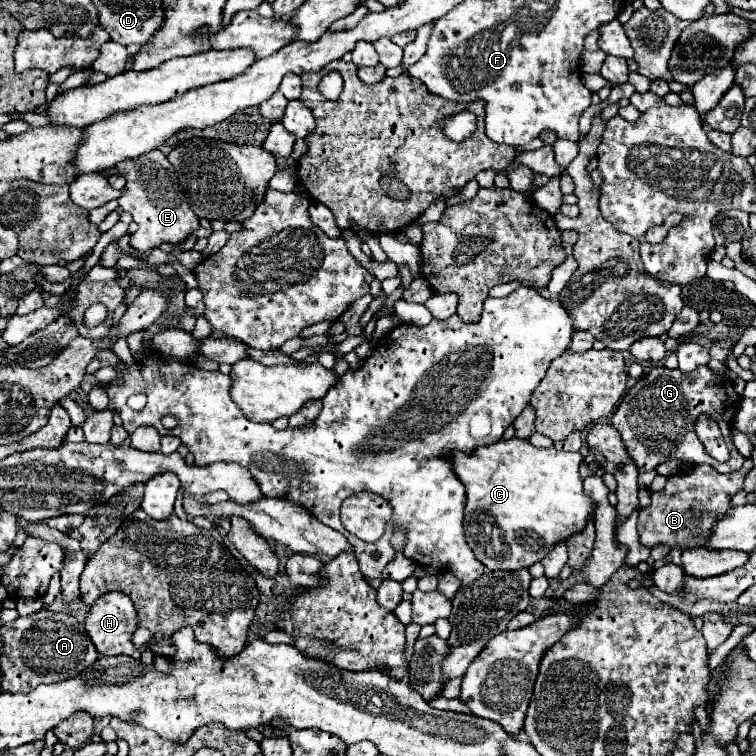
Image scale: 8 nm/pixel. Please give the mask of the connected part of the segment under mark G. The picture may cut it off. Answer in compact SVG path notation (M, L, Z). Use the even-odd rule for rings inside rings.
M658 366L630 388L630 392L624 396L622 404L612 416L612 426L620 432L622 442L636 462L638 472L650 472L658 464L676 458L692 464L710 464L720 474L728 474L740 470L744 462L744 456L732 444L732 422L736 418L738 404L740 396L736 394L734 382L728 374L716 374L708 366L700 366L690 374ZM700 414L708 414L712 420L718 422L722 438L730 448L728 462L716 462L706 454L702 442L694 432L694 422Z

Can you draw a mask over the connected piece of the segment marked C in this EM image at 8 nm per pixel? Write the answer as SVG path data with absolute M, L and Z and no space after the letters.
M500 440L492 446L478 448L470 456L464 452L452 454L452 466L466 486L466 508L464 508L464 530L466 542L476 558L488 570L510 570L530 568L544 560L548 552L560 542L566 542L574 534L580 534L590 520L594 520L596 502L584 494L578 466L582 462L580 452L562 452L556 448L534 448L528 440Z

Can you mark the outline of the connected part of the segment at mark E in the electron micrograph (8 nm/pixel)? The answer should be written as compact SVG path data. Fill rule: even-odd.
M160 150L148 152L134 160L124 160L116 168L122 172L122 176L126 176L124 196L118 200L120 208L126 210L138 224L138 232L130 236L130 246L134 250L148 252L160 244L182 244L194 230L198 230L198 216L192 212L192 208L188 208L188 200L184 200L184 194L180 194L178 182L166 178L170 162Z

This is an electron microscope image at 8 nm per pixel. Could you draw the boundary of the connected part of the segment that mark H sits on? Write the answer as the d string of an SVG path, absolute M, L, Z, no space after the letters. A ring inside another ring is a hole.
M110 592L98 598L98 602L90 608L88 618L86 618L86 632L102 656L122 656L124 654L124 656L140 660L140 652L132 644L132 634L134 634L136 624L138 624L138 618L136 618L132 600L122 592Z

